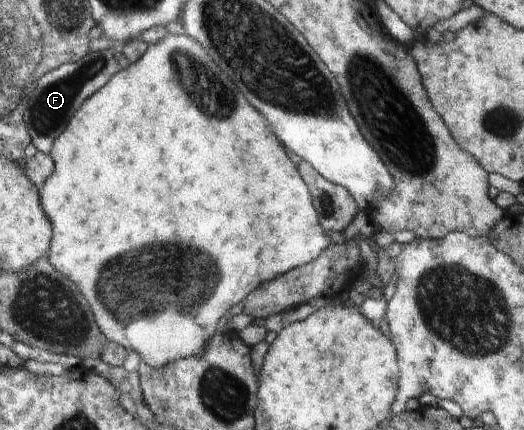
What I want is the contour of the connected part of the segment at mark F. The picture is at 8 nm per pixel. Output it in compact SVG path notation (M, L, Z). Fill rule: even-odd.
M117 44L110 49L91 51L81 60L71 64L62 64L59 68L44 74L34 88L32 98L28 100L24 121L33 141L32 151L50 153L56 138L66 130L66 124L80 108L80 104L88 96L92 96L98 88L102 88L118 70L126 68L130 62L122 53L122 45Z

